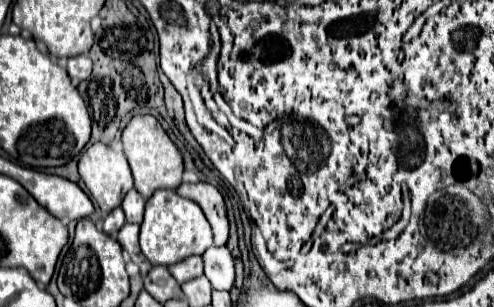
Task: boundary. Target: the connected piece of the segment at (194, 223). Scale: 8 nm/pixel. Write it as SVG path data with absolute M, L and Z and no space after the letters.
M157 190L145 204L145 220L141 224L139 242L143 256L153 266L171 266L189 256L203 254L209 246L213 246L213 230L195 202L181 198L175 190Z

